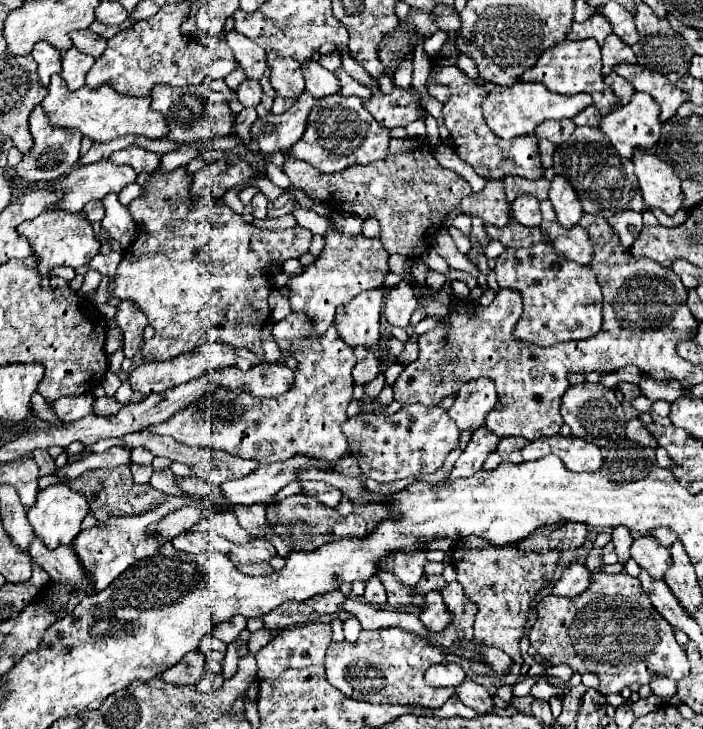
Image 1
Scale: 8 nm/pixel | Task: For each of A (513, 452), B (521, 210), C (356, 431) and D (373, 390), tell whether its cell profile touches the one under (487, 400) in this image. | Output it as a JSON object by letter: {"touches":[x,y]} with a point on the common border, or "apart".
{"A":"apart","B":"apart","C":{"touches":[454,421]},"D":"apart"}

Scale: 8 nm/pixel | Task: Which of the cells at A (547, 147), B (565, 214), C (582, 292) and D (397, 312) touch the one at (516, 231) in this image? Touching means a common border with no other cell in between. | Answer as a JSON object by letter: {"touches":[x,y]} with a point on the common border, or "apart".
{"A":"apart","B":"apart","C":{"touches":[528,246]},"D":"apart"}

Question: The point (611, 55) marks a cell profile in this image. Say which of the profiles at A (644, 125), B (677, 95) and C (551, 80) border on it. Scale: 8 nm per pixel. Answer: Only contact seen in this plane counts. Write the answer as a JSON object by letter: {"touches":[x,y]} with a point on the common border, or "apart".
{"A":"apart","B":{"touches":[624,62]},"C":{"touches":[601,61]}}

